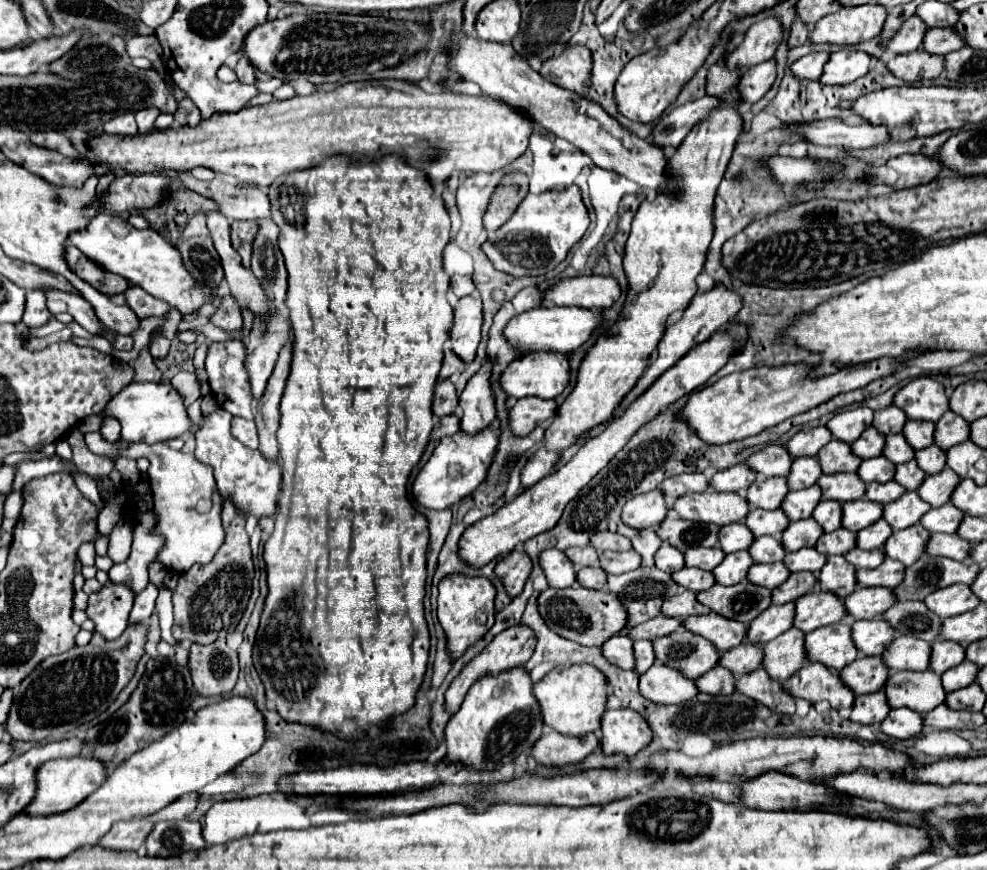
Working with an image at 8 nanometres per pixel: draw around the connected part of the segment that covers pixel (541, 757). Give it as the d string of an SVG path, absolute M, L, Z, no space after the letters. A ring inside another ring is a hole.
M549 732L541 736L533 746L533 756L545 766L565 766L577 764L599 748L599 738L587 734L583 738L561 736L559 732Z

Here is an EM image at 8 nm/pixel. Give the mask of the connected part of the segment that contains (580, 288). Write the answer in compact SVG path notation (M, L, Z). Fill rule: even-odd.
M577 276L561 280L545 292L545 302L557 306L579 306L587 310L611 308L621 296L621 286L611 276Z

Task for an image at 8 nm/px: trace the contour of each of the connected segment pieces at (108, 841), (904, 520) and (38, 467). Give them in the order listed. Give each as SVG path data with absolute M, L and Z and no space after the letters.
M153 818L115 822L113 828L99 840L99 844L111 850L141 850L145 846L147 836L151 834L153 824Z
M917 491L907 492L899 500L885 504L883 518L891 524L893 530L903 530L903 528L917 524L921 520L921 516L929 510L931 510L931 504L921 500Z
M51 458L51 460L41 460L41 462L23 462L15 468L15 478L13 478L13 486L11 492L21 492L25 484L29 484L35 478L43 478L51 472L69 472L73 470L73 462L67 460L59 460L59 458Z

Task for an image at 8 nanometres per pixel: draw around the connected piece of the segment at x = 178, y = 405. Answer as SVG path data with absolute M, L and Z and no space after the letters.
M131 382L117 396L111 398L111 402L105 406L103 414L89 416L87 420L83 420L79 424L79 432L87 434L91 430L99 430L99 426L101 426L99 420L103 420L105 414L115 416L119 420L123 440L141 440L147 444L157 444L157 442L169 442L187 432L195 434L199 430L199 424L195 424L187 414L183 396L179 396L179 392L175 392L173 384L163 384L163 382L157 382L157 384Z

